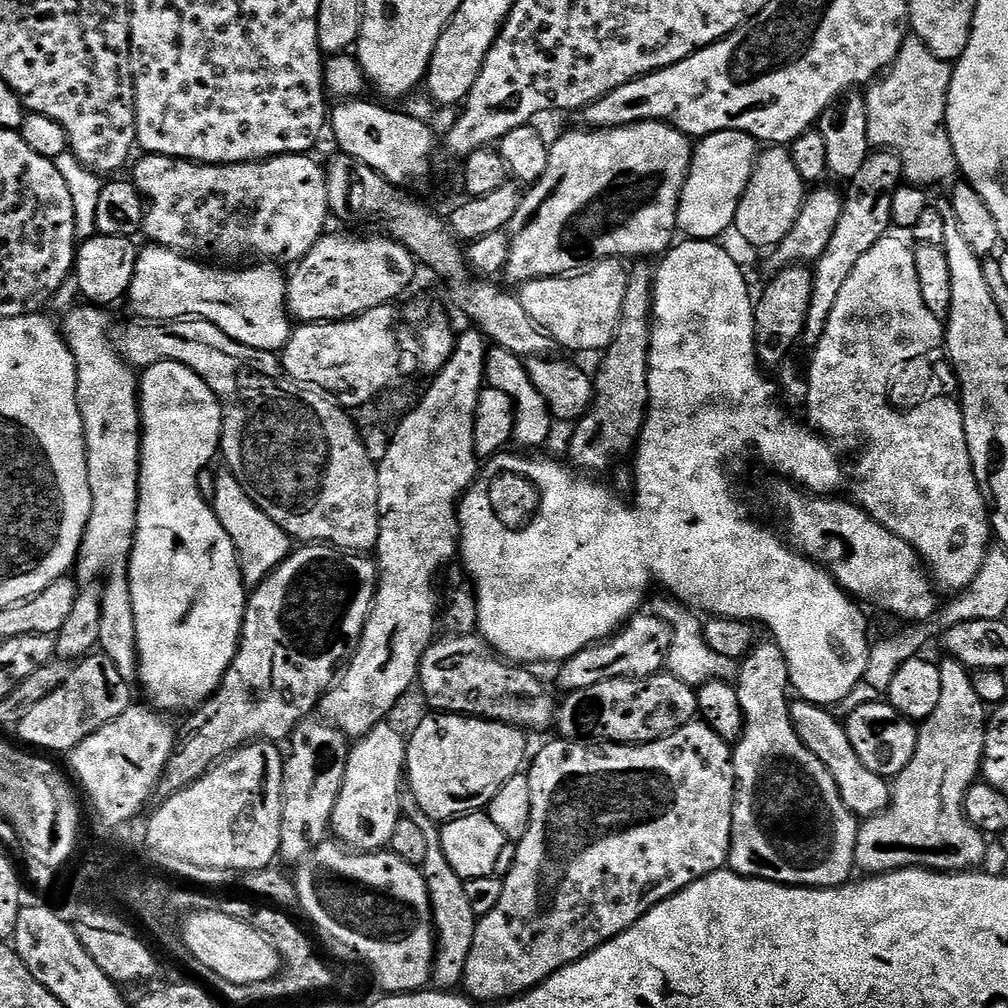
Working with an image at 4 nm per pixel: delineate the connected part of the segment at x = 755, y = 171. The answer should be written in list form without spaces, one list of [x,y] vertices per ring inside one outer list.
[[[768,146],[757,155],[746,190],[738,202],[734,232],[756,248],[771,250],[790,234],[790,226],[800,213],[806,195],[802,174],[794,167],[791,151],[784,146]]]

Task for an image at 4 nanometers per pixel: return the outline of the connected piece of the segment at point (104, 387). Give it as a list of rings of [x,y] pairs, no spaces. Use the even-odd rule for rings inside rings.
[[[73,306],[63,313],[62,339],[68,344],[72,351],[72,357],[76,363],[76,381],[78,382],[78,410],[82,414],[82,426],[84,427],[84,441],[86,442],[86,458],[88,459],[88,481],[90,482],[90,494],[92,495],[92,509],[88,525],[84,531],[84,537],[80,543],[80,553],[76,556],[74,565],[74,576],[80,582],[92,582],[95,576],[108,576],[108,581],[102,584],[102,620],[100,622],[99,651],[118,666],[118,674],[126,678],[126,682],[132,686],[138,680],[138,661],[136,659],[136,627],[134,626],[134,614],[132,613],[132,596],[128,593],[128,557],[132,555],[132,537],[136,534],[136,519],[138,518],[138,498],[140,497],[140,405],[138,403],[138,376],[129,365],[125,364],[112,347],[110,339],[110,323],[103,307],[100,306]]]

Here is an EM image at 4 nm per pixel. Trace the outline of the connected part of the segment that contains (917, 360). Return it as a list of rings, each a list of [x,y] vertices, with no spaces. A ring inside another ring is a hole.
[[[885,234],[858,258],[858,266],[850,270],[850,278],[838,290],[838,302],[830,310],[826,330],[811,353],[812,365],[806,371],[807,423],[829,441],[857,440],[864,444],[856,464],[860,481],[851,493],[855,503],[886,530],[914,546],[941,593],[960,594],[978,576],[993,543],[990,509],[972,469],[956,373],[942,351],[945,325],[922,302],[913,245],[892,235]]]

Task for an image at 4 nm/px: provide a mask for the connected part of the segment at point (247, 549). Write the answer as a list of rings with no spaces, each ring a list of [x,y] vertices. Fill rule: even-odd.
[[[222,468],[219,474],[215,475],[212,505],[215,516],[230,535],[231,541],[234,542],[245,589],[256,588],[287,556],[291,555],[291,537],[287,536],[268,515],[263,514],[262,510],[258,510],[250,502],[241,484],[226,468]]]

